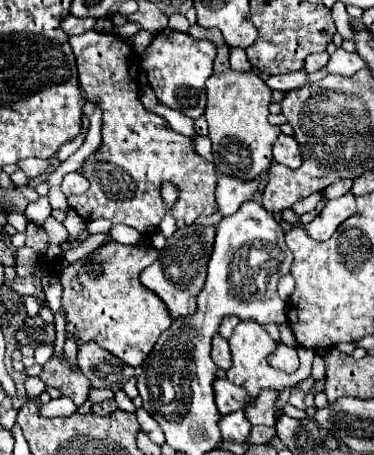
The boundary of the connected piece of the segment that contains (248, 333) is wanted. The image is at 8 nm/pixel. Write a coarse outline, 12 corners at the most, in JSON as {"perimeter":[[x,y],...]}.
{"perimeter":[[241,321],[229,339],[227,379],[249,391],[285,389],[311,376],[315,351],[298,346],[293,375],[267,365],[277,341]]}

